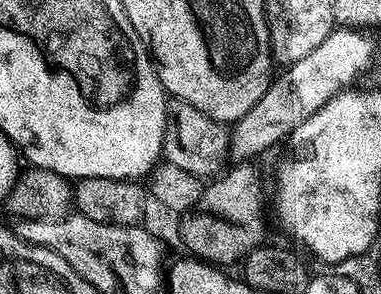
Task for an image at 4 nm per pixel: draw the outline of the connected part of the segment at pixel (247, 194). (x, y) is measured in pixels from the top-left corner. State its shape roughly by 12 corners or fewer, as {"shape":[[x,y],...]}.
{"shape":[[230,165],[180,215],[192,257],[229,268],[262,245],[261,178]]}

